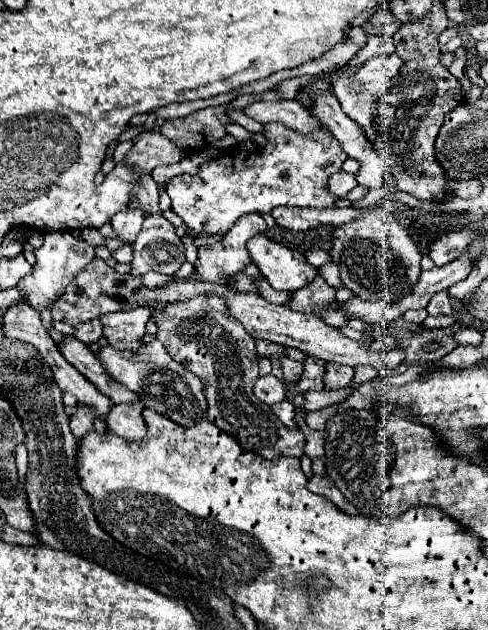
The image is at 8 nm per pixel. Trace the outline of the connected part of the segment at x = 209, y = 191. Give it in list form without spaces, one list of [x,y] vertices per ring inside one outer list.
[[[268,123],[264,129],[268,145],[260,153],[226,149],[196,175],[178,175],[166,183],[172,211],[182,217],[194,233],[224,235],[240,215],[270,213],[280,205],[336,207],[338,199],[328,191],[328,177],[340,171],[348,159],[336,137],[328,129],[302,137],[280,123]]]

